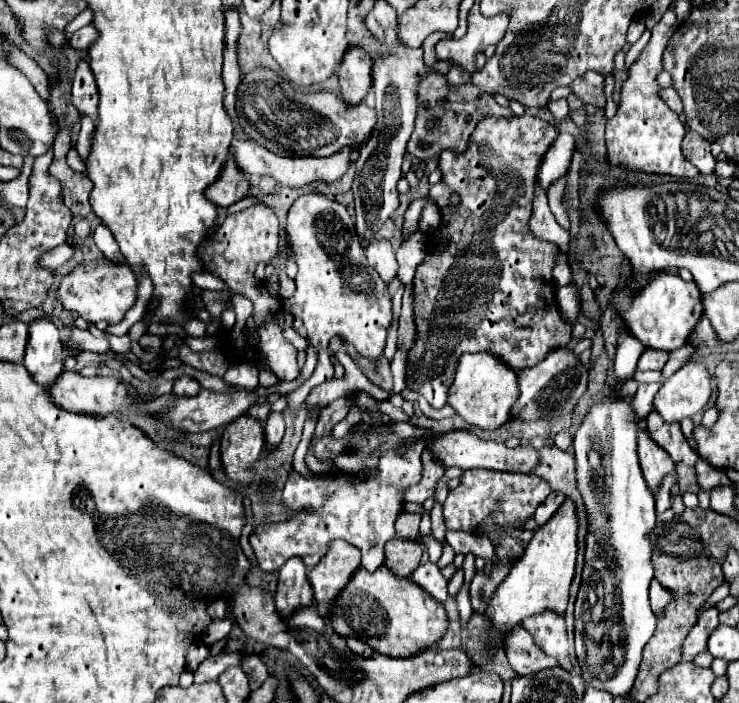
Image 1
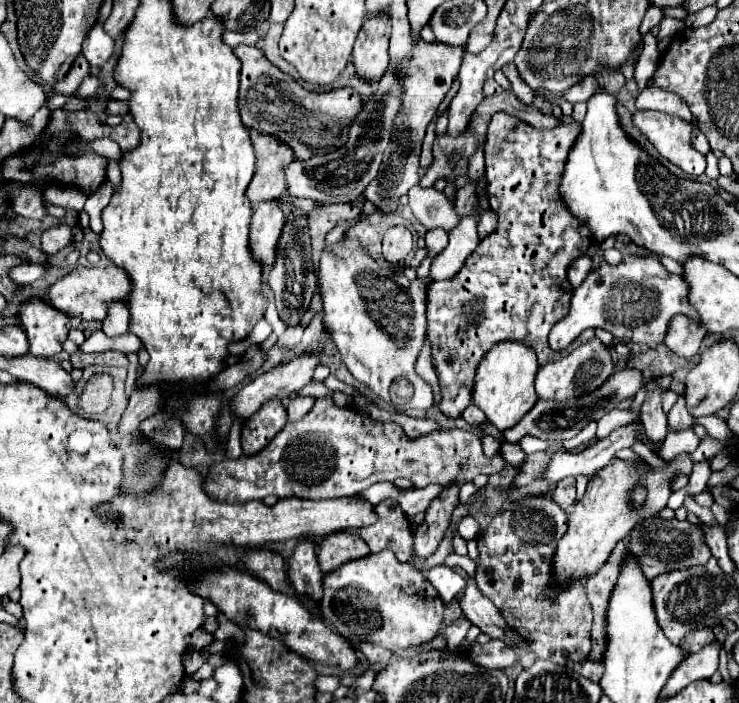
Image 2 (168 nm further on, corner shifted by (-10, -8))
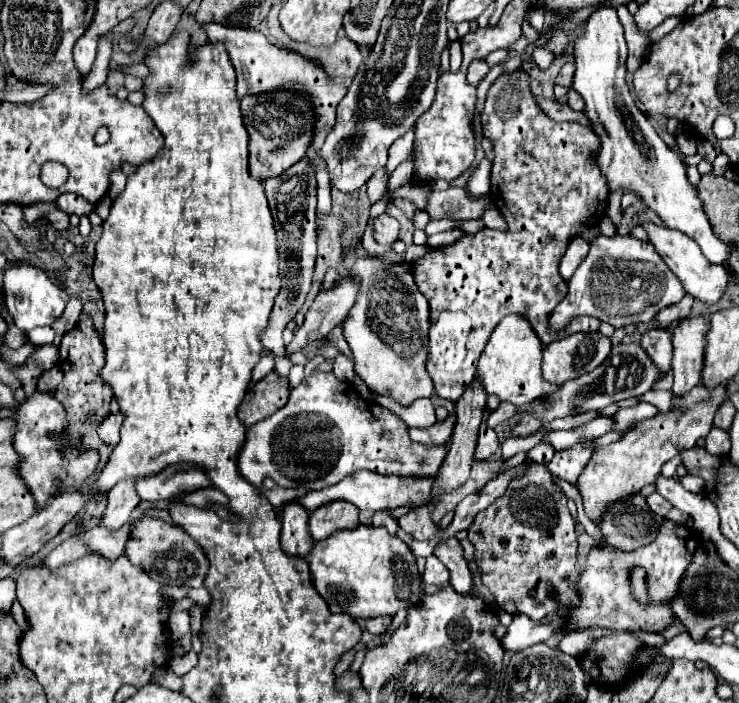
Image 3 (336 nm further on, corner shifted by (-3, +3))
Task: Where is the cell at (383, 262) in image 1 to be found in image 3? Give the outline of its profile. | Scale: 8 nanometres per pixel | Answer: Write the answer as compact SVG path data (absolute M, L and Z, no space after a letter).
M380 214L378 218L374 218L374 238L378 244L396 242L398 232L400 232L400 224L396 218L392 218L388 214Z

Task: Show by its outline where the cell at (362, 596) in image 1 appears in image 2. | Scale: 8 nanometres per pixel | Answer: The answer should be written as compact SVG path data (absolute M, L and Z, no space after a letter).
M391 551L367 555L365 559L349 561L323 579L321 615L345 639L369 641L381 647L409 649L427 643L439 635L445 605L421 571L405 569L411 563L401 563Z

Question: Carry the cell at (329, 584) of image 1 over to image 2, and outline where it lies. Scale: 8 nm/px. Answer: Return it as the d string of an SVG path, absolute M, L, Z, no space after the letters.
M335 533L327 535L317 551L319 567L323 575L329 575L343 563L349 563L351 559L363 559L367 557L369 547L357 533Z

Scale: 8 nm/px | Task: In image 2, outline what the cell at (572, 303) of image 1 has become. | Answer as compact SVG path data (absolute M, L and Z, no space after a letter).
M629 255L617 267L603 263L599 271L587 275L587 279L573 291L569 315L553 327L549 345L555 351L561 351L585 329L605 329L619 341L663 343L669 331L669 323L675 315L685 315L693 321L699 321L699 313L689 305L687 299L687 281L669 273L655 255Z

